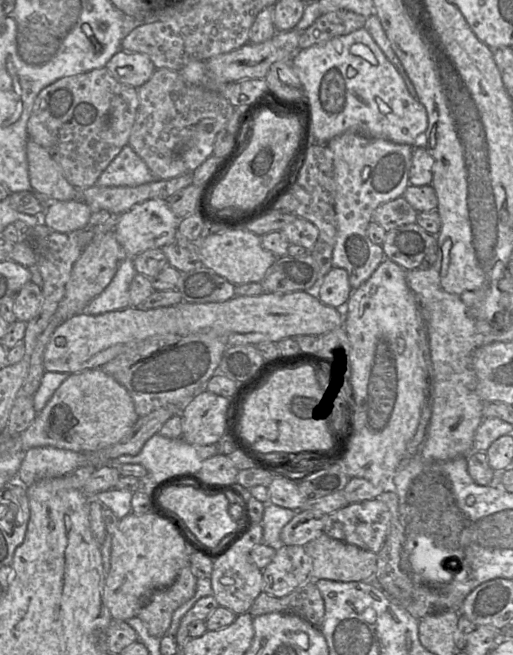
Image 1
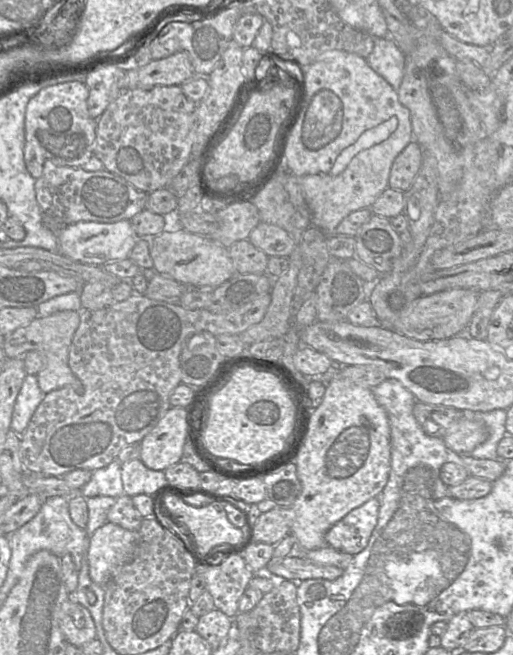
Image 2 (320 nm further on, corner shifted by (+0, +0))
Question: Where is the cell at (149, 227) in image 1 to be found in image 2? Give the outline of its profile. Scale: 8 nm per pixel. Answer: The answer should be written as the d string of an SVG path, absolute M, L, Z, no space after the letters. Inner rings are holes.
M130 220L115 223L80 221L66 225L55 233L58 237L59 253L71 260L97 266L128 258L129 253L140 238L134 231Z

